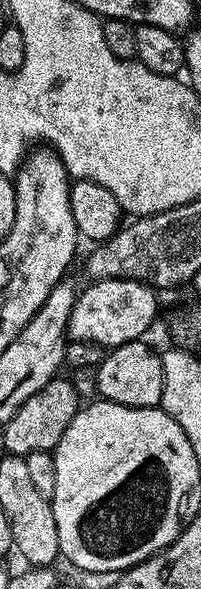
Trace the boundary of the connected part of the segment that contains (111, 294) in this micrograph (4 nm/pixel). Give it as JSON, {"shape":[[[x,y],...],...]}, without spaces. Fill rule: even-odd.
{"shape":[[[107,278],[106,280],[94,280],[92,282],[86,283],[86,288],[82,287],[77,294],[77,301],[71,312],[71,318],[69,319],[69,331],[67,333],[68,339],[70,341],[79,341],[87,343],[97,343],[104,346],[106,350],[112,350],[118,348],[121,344],[126,344],[132,340],[142,339],[146,334],[145,331],[153,324],[153,319],[157,316],[157,296],[158,293],[154,291],[150,285],[146,284],[143,280],[128,280],[127,278]]]}

